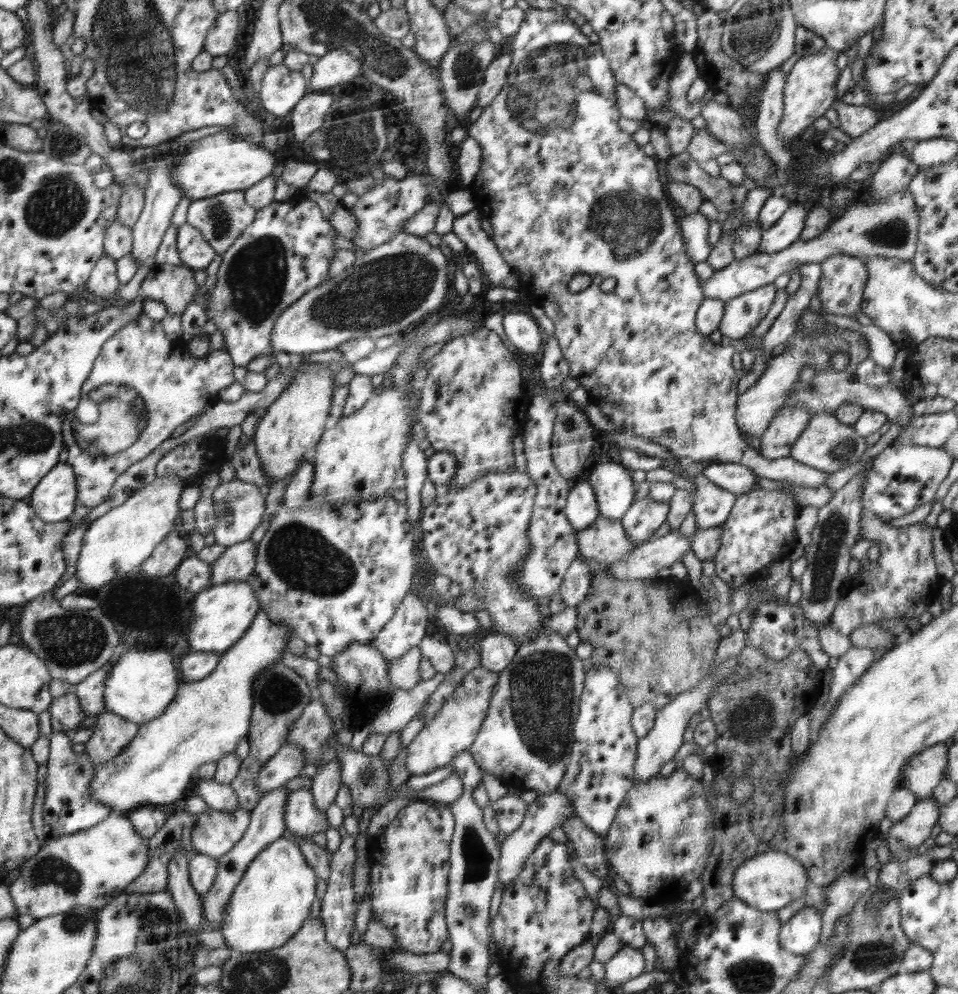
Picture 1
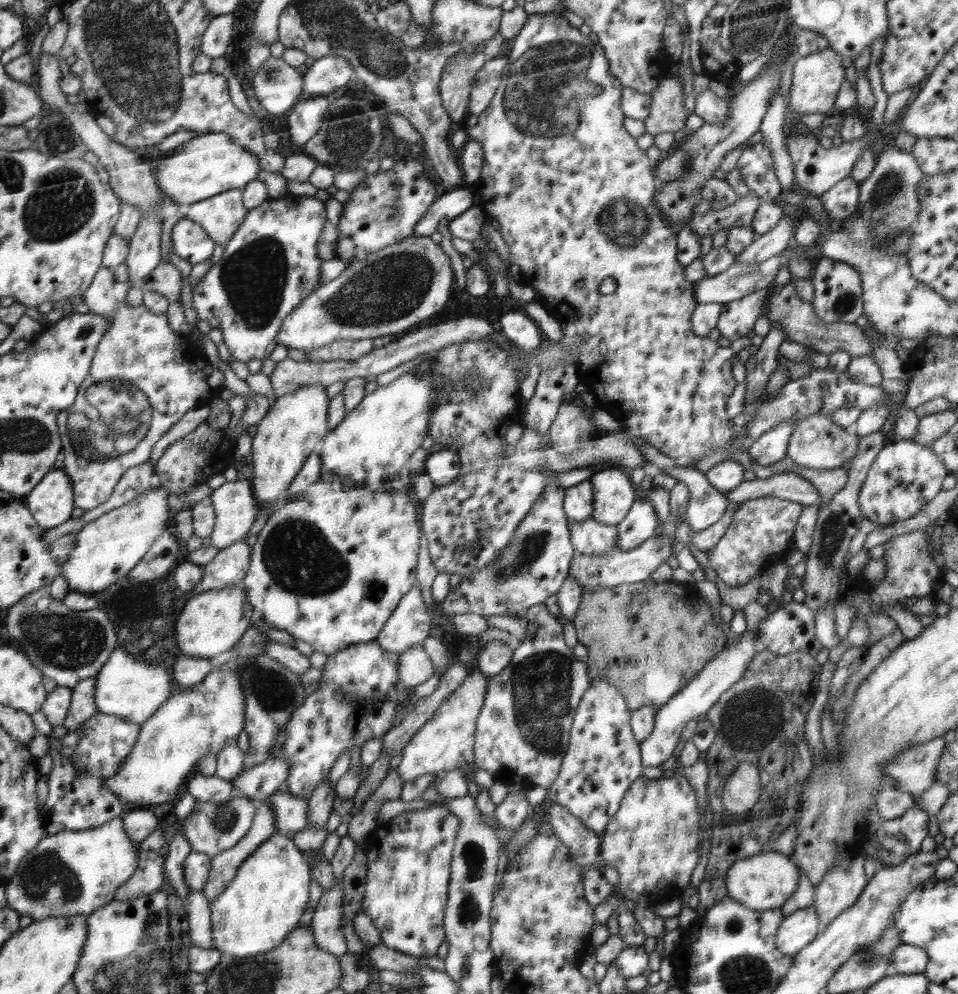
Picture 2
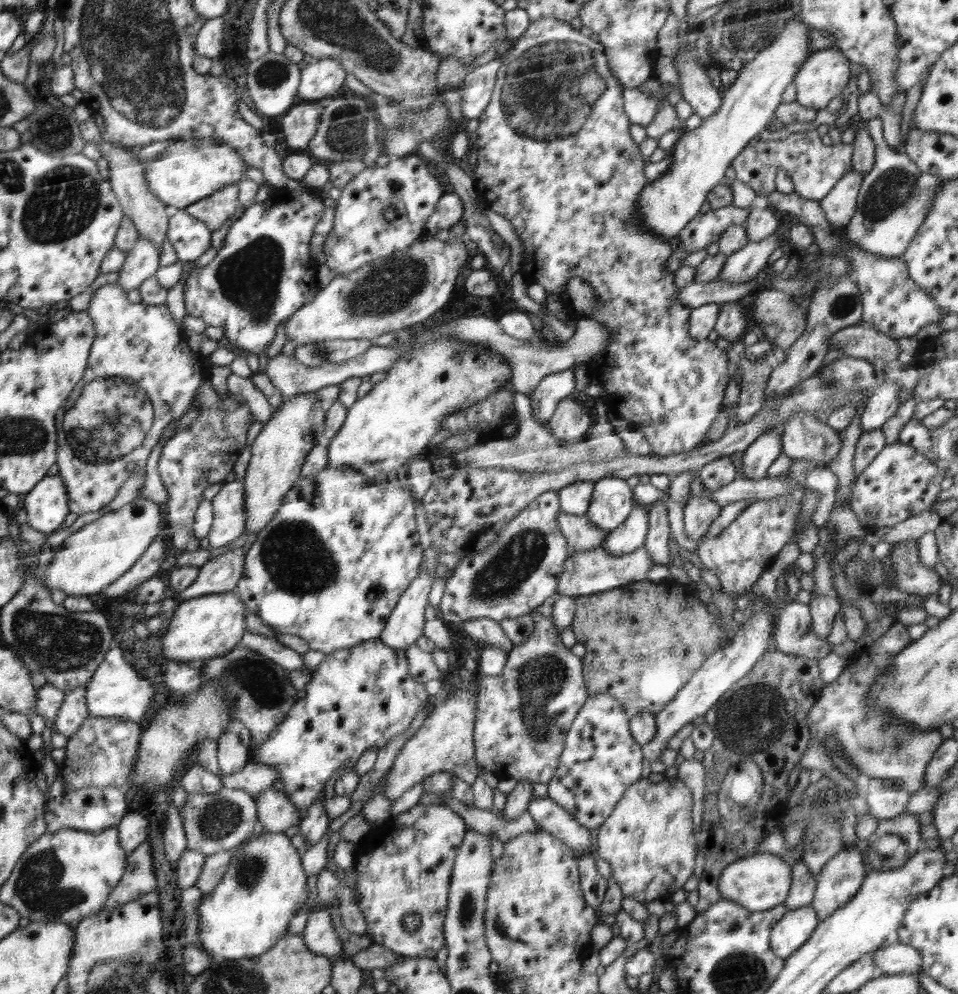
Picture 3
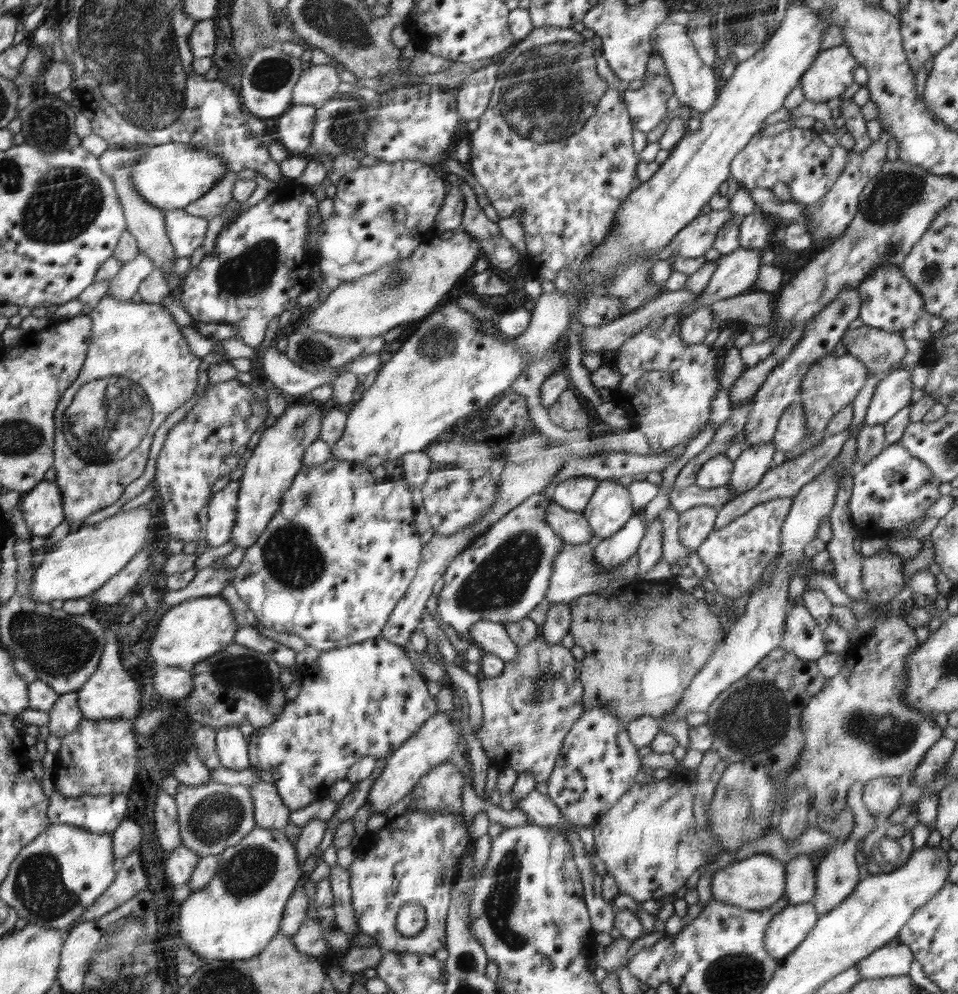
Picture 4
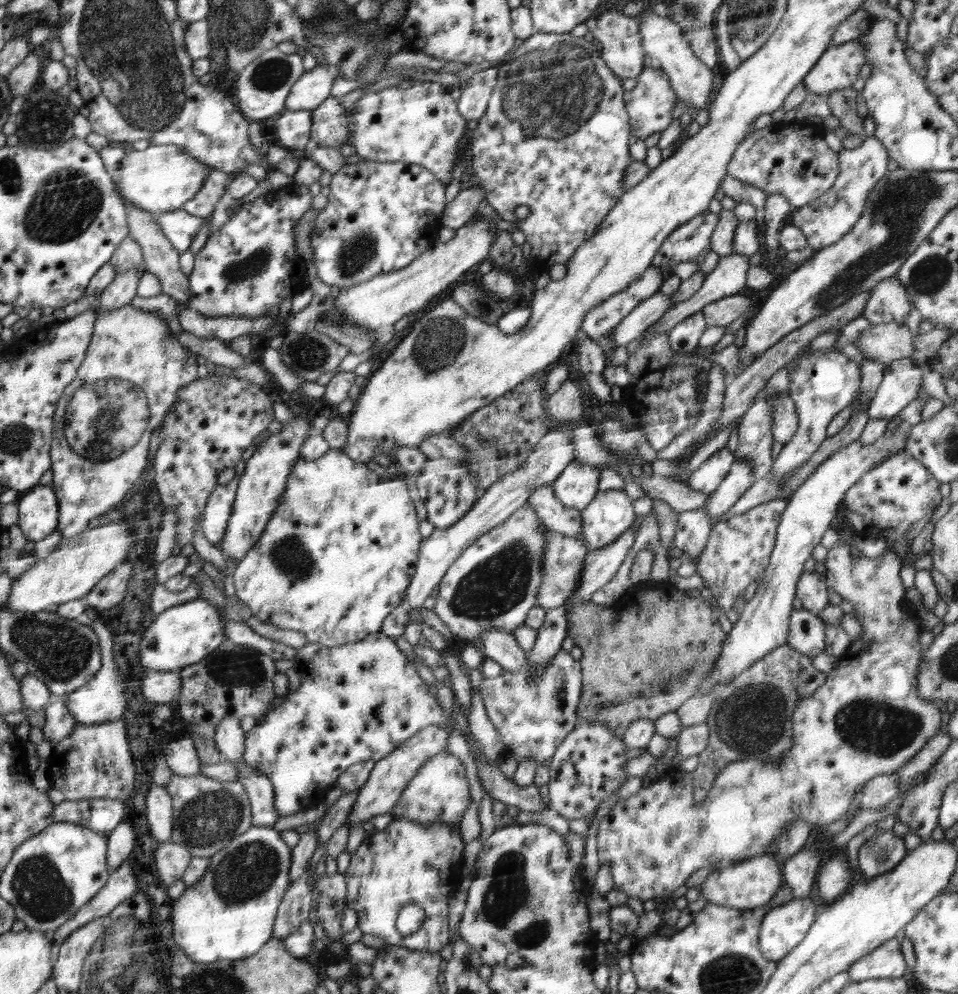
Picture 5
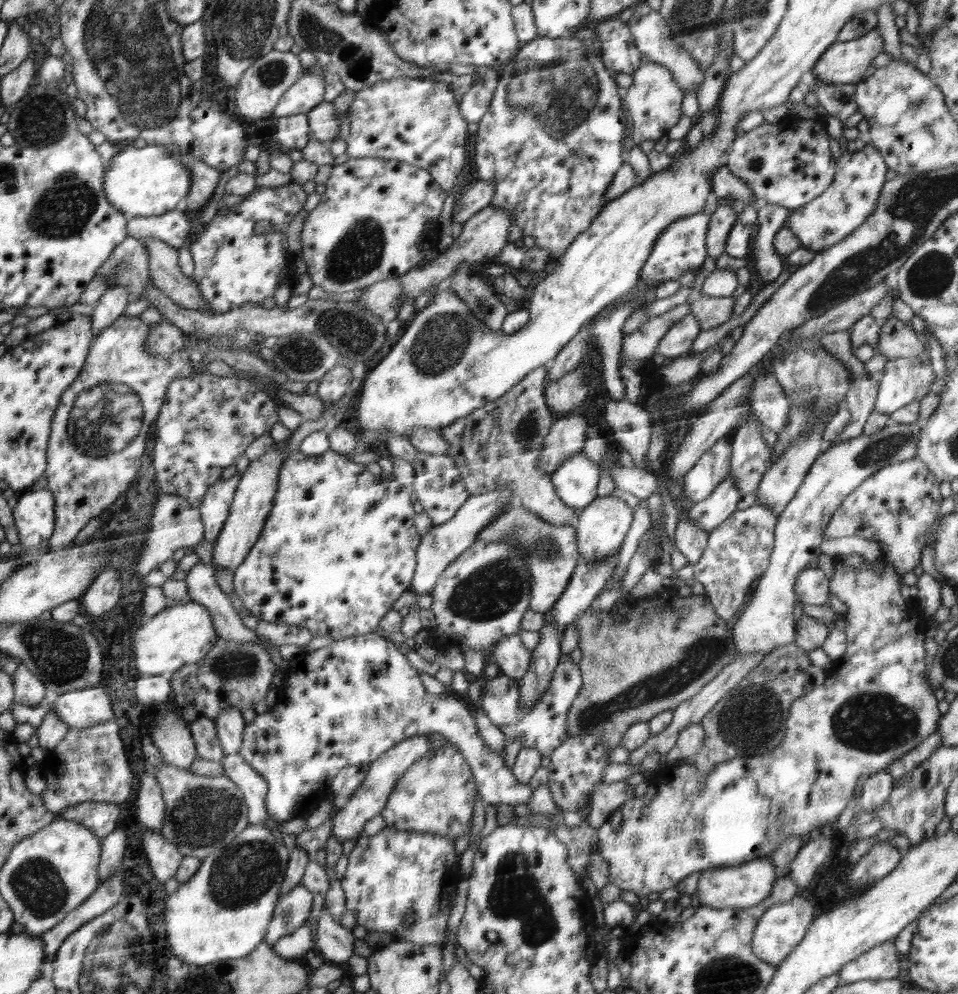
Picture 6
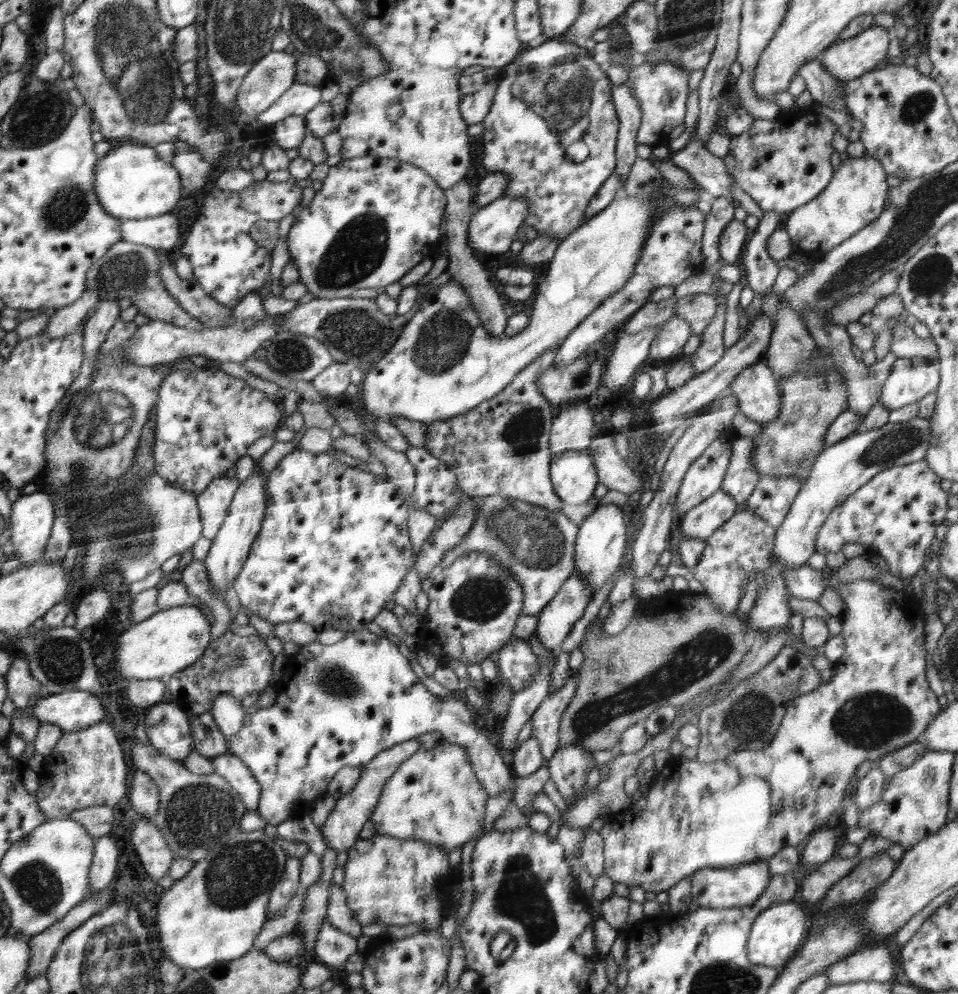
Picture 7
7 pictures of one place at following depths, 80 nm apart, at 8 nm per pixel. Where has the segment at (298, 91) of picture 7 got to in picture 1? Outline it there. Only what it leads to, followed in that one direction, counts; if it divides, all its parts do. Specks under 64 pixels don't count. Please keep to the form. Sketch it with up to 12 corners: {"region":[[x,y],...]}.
{"region":[[343,48],[313,64],[309,92],[361,75],[361,62]]}

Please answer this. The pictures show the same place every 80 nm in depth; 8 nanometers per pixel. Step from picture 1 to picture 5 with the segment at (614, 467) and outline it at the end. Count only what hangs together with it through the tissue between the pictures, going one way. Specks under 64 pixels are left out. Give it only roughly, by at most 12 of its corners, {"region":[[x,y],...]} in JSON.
{"region":[[604,490],[581,510],[589,552],[638,520],[621,490]]}

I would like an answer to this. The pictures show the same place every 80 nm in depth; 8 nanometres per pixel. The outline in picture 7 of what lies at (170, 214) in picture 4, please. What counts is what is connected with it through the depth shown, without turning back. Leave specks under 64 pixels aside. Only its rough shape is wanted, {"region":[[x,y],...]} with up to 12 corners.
{"region":[[176,216],[126,219],[122,239],[172,249],[180,236]]}

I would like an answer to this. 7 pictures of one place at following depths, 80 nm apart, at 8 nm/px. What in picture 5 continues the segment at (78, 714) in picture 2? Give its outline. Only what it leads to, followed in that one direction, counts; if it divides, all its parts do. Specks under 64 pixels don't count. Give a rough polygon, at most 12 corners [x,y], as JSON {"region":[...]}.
{"region":[[67,694],[45,708],[44,741],[60,742],[78,724]]}

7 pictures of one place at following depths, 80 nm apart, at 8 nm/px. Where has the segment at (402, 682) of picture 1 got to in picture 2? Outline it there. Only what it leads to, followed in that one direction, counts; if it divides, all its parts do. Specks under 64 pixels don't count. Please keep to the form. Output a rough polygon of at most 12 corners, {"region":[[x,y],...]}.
{"region":[[422,645],[399,654],[398,676],[407,687],[426,682],[435,664]]}

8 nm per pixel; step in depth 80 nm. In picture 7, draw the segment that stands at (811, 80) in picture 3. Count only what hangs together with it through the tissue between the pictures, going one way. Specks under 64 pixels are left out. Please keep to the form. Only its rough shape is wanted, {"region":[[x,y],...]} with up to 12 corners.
{"region":[[873,25],[832,44],[821,64],[844,83],[886,58],[888,31]]}

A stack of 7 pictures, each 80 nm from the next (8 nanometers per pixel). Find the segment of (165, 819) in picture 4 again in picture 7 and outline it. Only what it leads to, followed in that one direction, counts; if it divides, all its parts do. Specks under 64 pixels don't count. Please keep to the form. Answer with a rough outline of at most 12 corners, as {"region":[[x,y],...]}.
{"region":[[147,772],[131,774],[128,800],[153,822],[159,788]]}

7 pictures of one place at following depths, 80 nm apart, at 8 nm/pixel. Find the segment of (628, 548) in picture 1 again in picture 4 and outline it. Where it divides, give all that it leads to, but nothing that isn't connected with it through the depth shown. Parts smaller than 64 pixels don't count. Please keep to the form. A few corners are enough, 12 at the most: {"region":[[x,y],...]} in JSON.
{"region":[[550,497],[546,522],[564,543],[594,538],[578,511],[561,508]]}

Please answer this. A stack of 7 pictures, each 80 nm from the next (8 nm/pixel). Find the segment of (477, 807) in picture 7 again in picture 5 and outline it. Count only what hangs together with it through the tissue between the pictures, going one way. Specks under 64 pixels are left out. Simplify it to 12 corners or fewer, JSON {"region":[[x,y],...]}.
{"region":[[438,753],[389,812],[459,826],[470,803],[460,758]]}

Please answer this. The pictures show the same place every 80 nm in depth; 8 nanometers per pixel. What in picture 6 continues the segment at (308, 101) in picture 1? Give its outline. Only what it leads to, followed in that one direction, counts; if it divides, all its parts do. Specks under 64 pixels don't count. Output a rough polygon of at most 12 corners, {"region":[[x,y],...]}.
{"region":[[307,113],[276,122],[276,140],[288,153],[311,138]]}

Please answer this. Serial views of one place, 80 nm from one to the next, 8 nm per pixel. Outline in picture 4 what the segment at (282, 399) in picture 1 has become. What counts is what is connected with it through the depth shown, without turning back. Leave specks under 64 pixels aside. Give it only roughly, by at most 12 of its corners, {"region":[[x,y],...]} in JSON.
{"region":[[290,401],[245,464],[232,539],[248,549],[320,438],[322,412]]}

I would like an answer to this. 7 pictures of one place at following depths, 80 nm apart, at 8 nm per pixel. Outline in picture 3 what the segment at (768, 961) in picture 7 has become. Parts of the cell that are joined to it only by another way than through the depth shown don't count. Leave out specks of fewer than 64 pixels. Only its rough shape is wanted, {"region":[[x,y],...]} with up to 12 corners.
{"region":[[810,905],[787,911],[772,930],[770,949],[789,958],[814,934]]}

